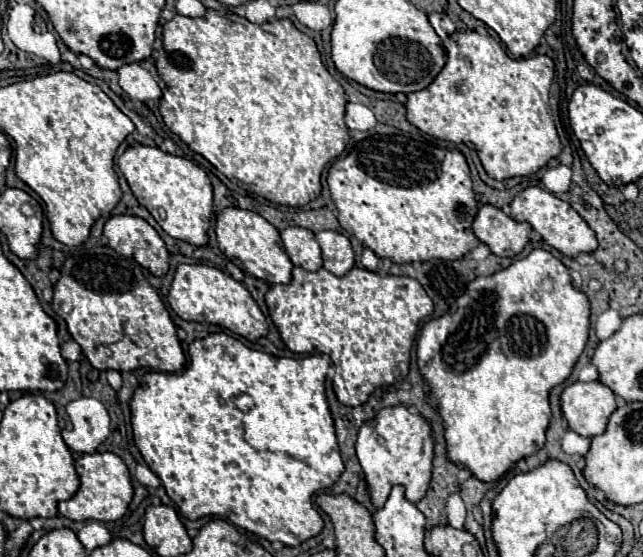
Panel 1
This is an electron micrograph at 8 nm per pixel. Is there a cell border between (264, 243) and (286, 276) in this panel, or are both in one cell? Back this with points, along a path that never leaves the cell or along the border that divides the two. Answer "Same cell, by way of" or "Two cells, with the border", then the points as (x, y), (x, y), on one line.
Same cell, by way of (272, 270)

